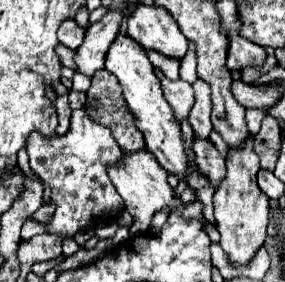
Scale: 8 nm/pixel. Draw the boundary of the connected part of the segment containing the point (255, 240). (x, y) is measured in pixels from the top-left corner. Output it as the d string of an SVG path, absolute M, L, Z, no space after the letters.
M249 136L243 144L229 148L225 162L227 174L213 196L217 230L221 234L221 248L227 252L229 260L237 264L247 264L263 246L265 228L269 222L269 198L259 192L259 186L255 182L255 176L259 172L259 156L253 150L253 138Z

